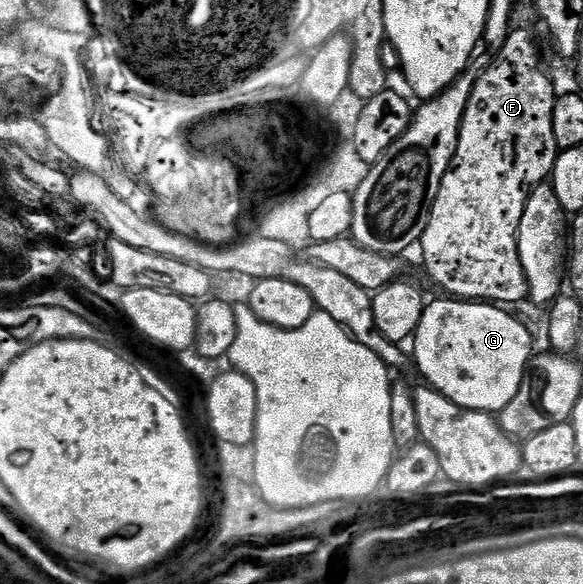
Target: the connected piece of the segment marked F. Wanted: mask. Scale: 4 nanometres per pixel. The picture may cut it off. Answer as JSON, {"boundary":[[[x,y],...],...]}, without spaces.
{"boundary":[[[511,30],[504,49],[472,89],[456,153],[420,240],[422,263],[445,294],[495,305],[526,303],[530,290],[520,265],[518,226],[531,187],[549,180],[558,156],[552,133],[556,90],[542,72],[542,55],[526,31]]]}

